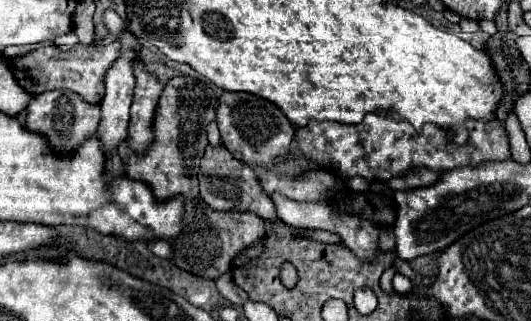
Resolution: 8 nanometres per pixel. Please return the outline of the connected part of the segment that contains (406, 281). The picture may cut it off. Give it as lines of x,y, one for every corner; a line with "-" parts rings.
398,272
394,274
392,286
394,286
394,290
396,290
396,292
400,292
400,294
406,294
406,292
410,292
410,290
412,290
412,282
410,282
410,278
406,278
406,276
398,274

